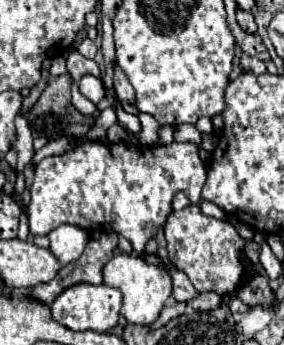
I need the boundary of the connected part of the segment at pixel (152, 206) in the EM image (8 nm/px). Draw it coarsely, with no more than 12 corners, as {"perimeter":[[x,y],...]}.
{"perimeter":[[85,139],[35,167],[31,235],[111,227],[141,253],[175,193],[195,143]]}

